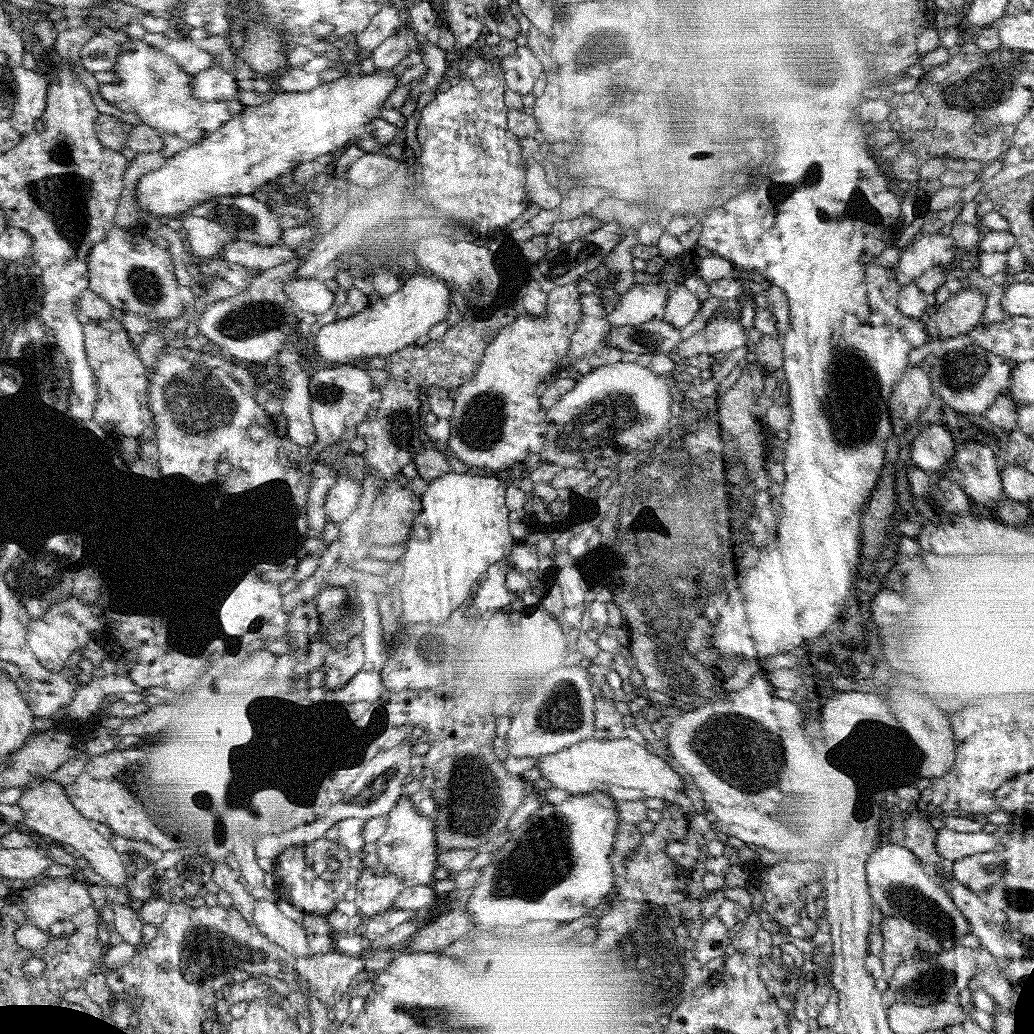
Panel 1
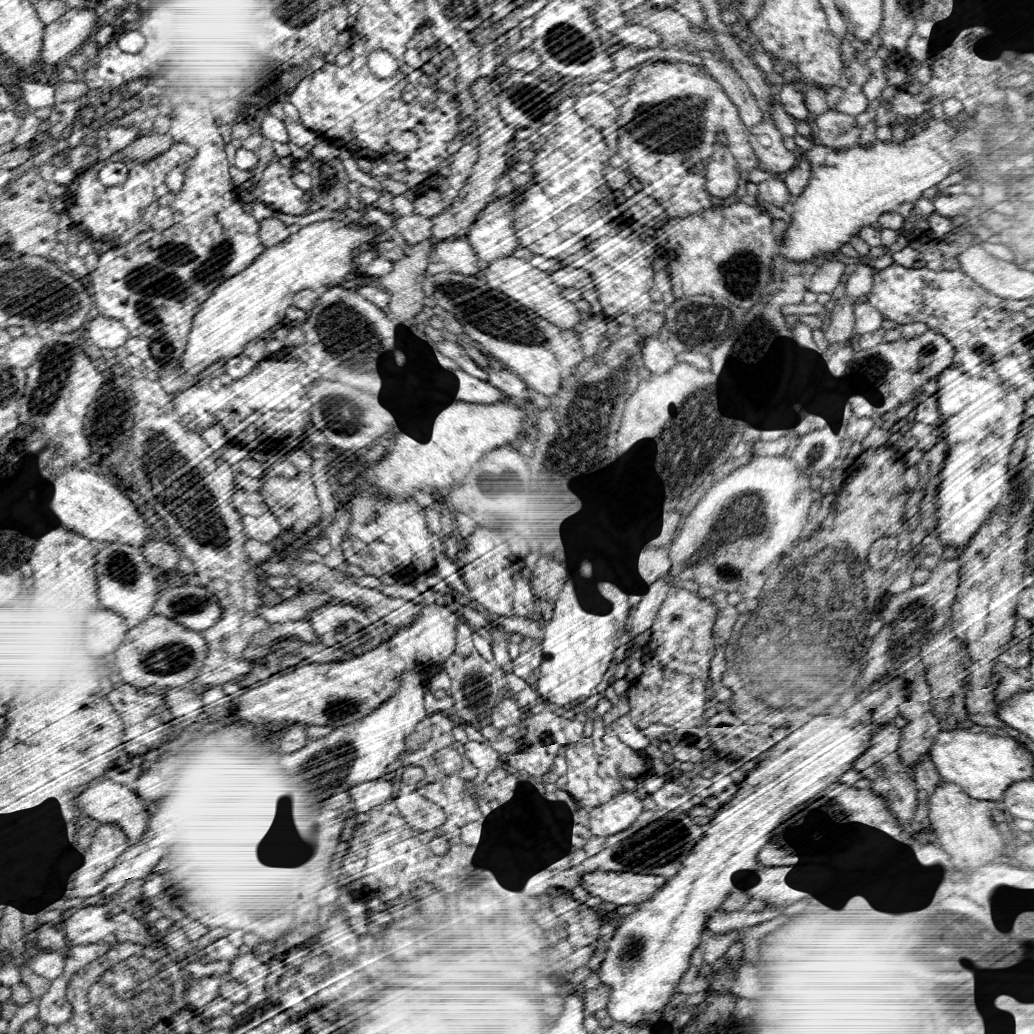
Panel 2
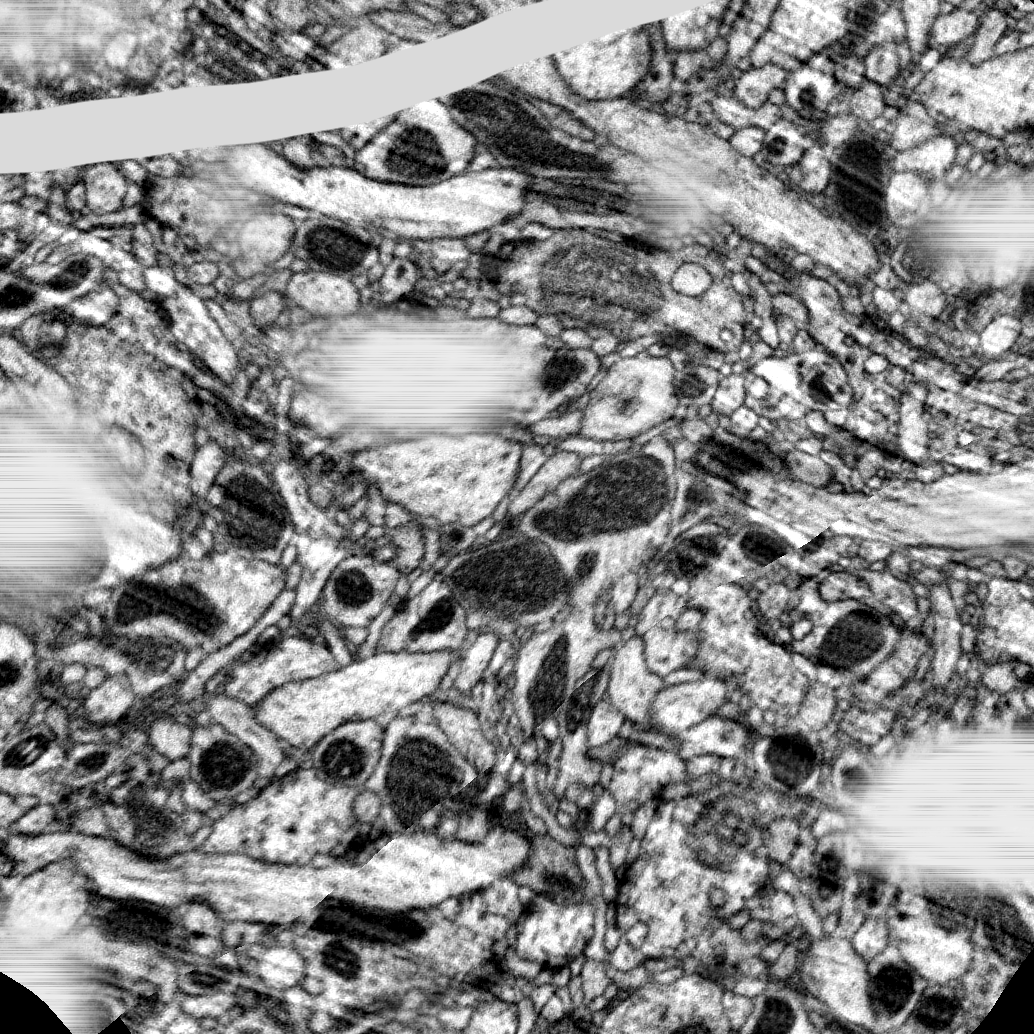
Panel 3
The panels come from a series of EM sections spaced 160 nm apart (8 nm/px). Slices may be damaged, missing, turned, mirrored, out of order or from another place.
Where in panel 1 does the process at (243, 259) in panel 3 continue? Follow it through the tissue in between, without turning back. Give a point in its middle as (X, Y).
(624, 769)

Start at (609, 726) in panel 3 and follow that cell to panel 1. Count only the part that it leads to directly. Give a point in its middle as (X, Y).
(372, 170)

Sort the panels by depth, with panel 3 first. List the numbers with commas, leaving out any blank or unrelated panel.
3, 2, 1

